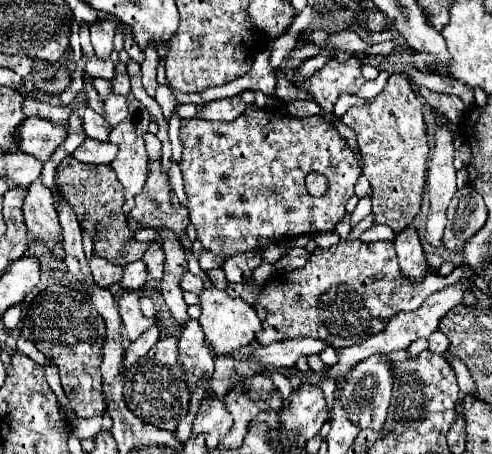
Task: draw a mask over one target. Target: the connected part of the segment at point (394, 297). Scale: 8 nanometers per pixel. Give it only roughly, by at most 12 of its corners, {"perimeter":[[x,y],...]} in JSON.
{"perimeter":[[341,240],[259,292],[267,346],[375,336],[467,268],[403,276],[393,242]]}

